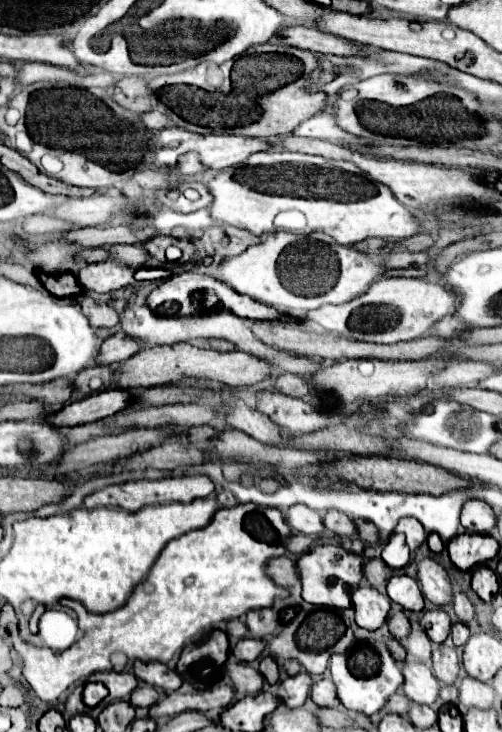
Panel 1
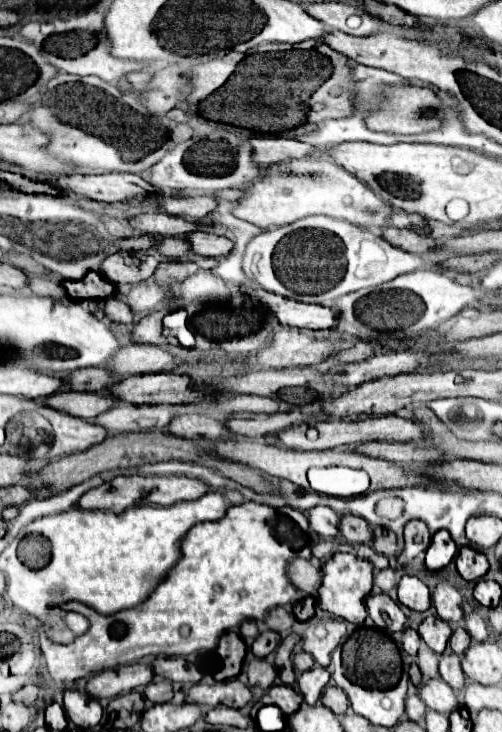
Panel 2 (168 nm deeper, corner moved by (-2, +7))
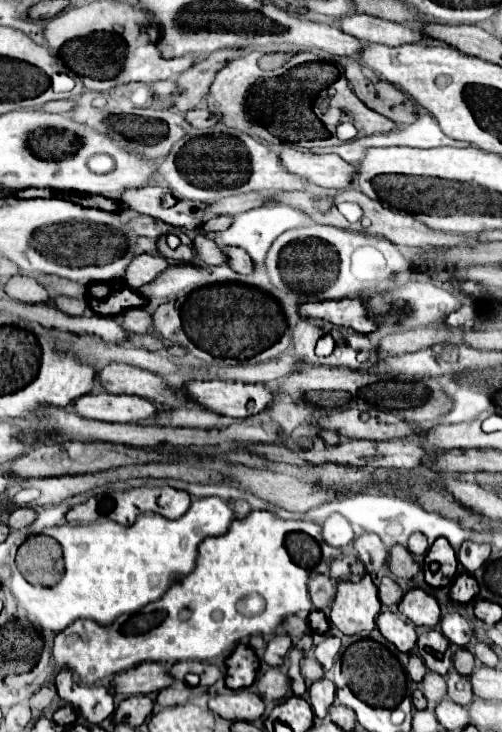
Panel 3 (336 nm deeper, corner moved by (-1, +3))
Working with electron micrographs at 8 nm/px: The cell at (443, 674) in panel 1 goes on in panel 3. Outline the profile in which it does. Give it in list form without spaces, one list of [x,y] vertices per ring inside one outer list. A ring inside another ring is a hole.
[[[455,668],[447,672],[447,686],[449,686],[449,698],[461,706],[467,706],[473,698],[473,692],[469,688],[469,678],[461,676]]]

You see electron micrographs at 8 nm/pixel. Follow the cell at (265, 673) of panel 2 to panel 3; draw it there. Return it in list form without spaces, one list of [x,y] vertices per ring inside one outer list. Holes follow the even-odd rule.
[[[267,668],[263,674],[257,676],[255,684],[263,700],[279,702],[289,692],[289,676],[285,676],[279,668]]]

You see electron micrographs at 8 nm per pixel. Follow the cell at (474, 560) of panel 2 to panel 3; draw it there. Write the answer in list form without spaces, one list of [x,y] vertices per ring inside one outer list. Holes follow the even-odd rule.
[[[467,572],[459,574],[459,576],[453,580],[453,584],[451,584],[451,598],[453,598],[455,602],[461,602],[461,604],[471,602],[471,600],[477,596],[477,592],[479,592],[477,580],[475,580],[471,574],[467,574]]]

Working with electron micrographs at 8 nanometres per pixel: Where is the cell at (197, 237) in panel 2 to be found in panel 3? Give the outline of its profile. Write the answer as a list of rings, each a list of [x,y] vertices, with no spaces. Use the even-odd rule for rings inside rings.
[[[223,246],[223,254],[227,256],[227,266],[231,266],[239,274],[249,274],[253,270],[253,262],[249,254],[235,246]]]

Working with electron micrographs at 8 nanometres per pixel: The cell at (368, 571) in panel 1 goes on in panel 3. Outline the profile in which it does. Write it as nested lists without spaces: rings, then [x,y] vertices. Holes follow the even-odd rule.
[[[384,577],[378,585],[380,601],[385,606],[397,605],[404,595],[399,585],[391,578]]]

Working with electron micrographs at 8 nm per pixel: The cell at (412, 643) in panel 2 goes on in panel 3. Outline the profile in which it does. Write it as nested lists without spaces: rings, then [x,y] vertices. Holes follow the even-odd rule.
[[[409,654],[409,664],[407,664],[407,674],[411,676],[411,680],[415,680],[415,682],[419,682],[423,676],[425,676],[425,664],[423,664],[423,660],[417,656],[417,654]]]

